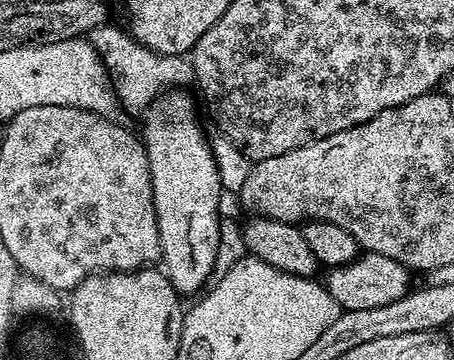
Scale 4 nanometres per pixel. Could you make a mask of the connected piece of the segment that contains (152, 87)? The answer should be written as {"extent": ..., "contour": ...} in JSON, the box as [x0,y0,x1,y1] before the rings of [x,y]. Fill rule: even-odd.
{"extent":[86,22,193,114],"contour":[[[114,22],[97,26],[93,31],[86,33],[87,43],[97,50],[109,78],[113,82],[113,90],[119,99],[119,105],[132,114],[146,113],[152,102],[164,90],[172,86],[187,86],[193,80],[191,61],[186,55],[166,56],[154,52],[131,37],[130,31],[124,27],[118,28]]]}

